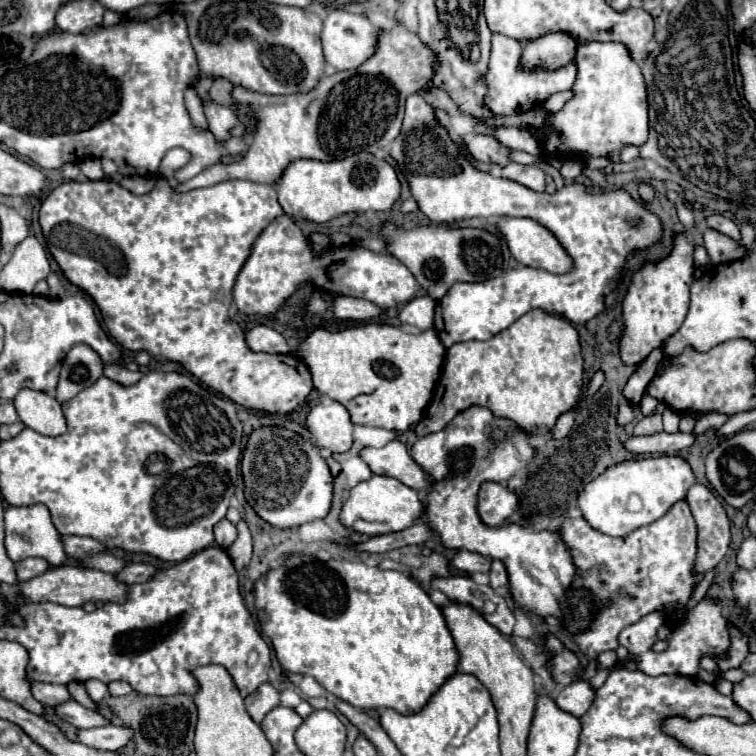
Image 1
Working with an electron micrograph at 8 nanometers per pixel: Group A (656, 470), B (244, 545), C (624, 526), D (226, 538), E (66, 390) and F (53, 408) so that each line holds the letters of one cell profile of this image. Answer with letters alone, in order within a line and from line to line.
A C
B
D
E
F

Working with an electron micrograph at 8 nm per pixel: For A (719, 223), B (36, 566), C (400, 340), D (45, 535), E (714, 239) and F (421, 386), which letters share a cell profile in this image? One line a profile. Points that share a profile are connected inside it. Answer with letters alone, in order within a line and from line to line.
A
B
C F
D
E

